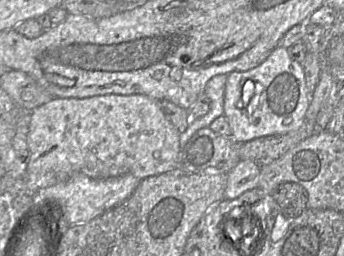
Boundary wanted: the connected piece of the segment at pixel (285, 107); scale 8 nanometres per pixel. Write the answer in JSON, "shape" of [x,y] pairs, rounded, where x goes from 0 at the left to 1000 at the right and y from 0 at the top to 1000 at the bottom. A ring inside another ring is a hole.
{"shape":[[[805,180],[753,258],[718,277],[680,277],[663,289],[651,367],[651,453],[672,500],[669,535],[692,559],[712,559],[753,535],[858,512],[890,473],[890,434],[901,395],[904,367],[890,340],[878,250],[852,234],[831,188]],[[718,316],[733,316],[747,332],[756,379],[750,418],[733,438],[721,434],[703,383],[706,336]]]}

